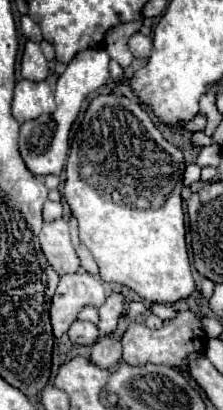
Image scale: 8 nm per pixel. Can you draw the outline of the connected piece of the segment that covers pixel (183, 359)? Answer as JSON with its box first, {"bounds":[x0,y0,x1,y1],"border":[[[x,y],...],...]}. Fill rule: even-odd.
{"bounds":[123,310,207,372],"border":[[[181,310],[177,312],[175,318],[165,320],[163,326],[157,330],[151,330],[139,322],[133,322],[123,334],[123,344],[125,344],[125,350],[131,350],[129,354],[125,352],[123,356],[125,362],[131,366],[145,366],[149,362],[149,364],[163,364],[163,366],[179,368],[181,372],[189,372],[189,356],[205,352],[207,334],[203,330],[201,318],[195,312]]]}

